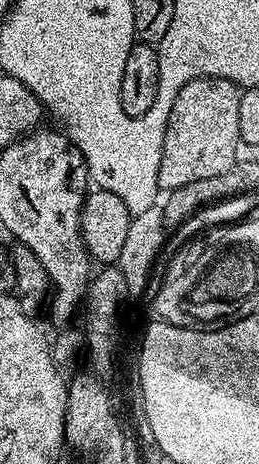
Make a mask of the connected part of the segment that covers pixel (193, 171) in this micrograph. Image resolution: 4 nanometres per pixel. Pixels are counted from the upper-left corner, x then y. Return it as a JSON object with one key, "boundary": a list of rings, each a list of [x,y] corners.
{"boundary":[[[228,79],[189,81],[173,101],[173,113],[165,129],[159,185],[170,192],[191,181],[204,180],[234,166],[241,150],[237,129],[237,105],[241,91]]]}

